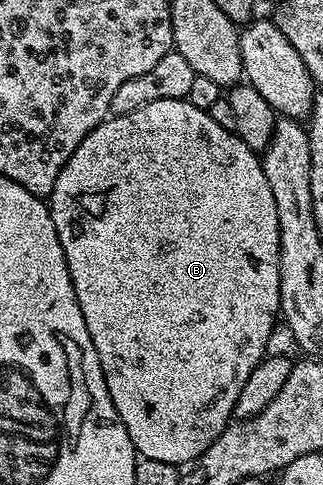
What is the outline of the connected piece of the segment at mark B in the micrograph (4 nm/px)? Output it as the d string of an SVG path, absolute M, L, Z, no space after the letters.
M187 99L148 102L148 106L140 106L140 110L132 110L123 116L111 115L89 132L60 170L48 203L92 346L96 346L100 358L108 394L116 406L116 414L120 414L124 422L124 430L128 430L128 438L132 438L135 453L144 460L193 465L231 423L236 398L240 398L248 374L252 374L266 356L268 336L282 307L280 226L272 186L268 186L268 178L264 178L259 153L244 146L235 132L216 126L209 112L192 106Z

